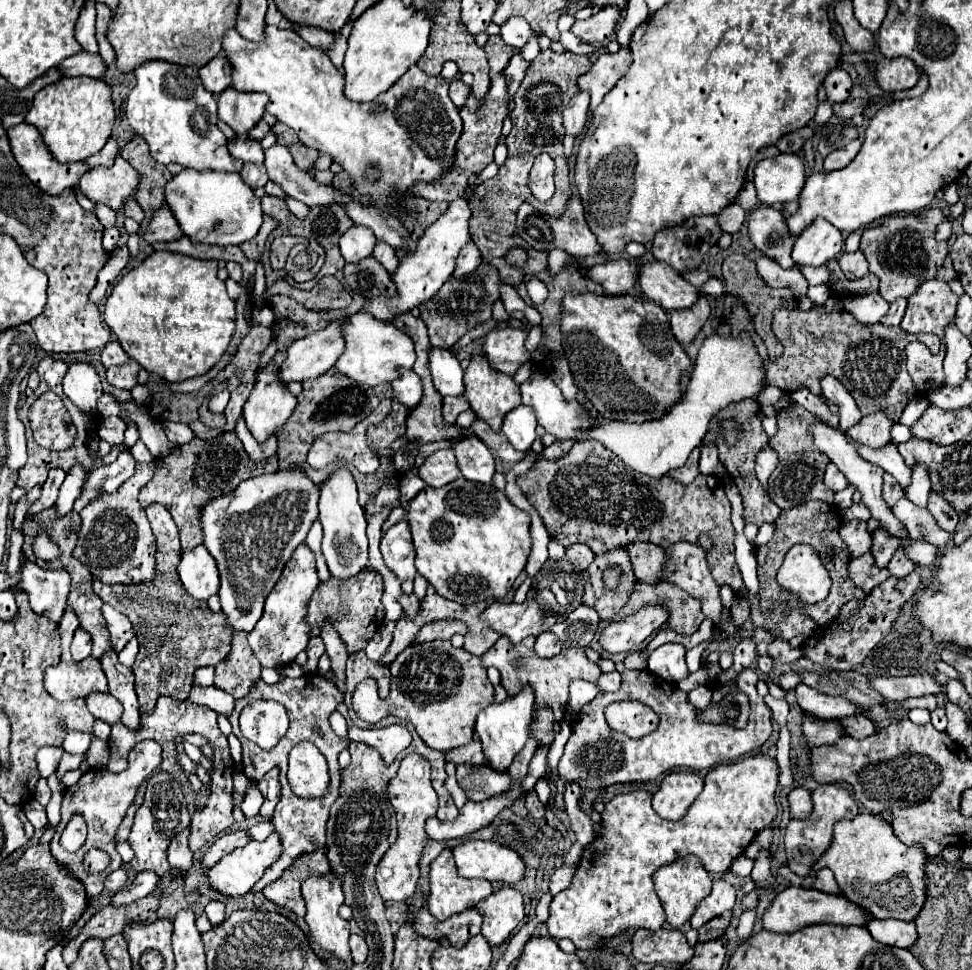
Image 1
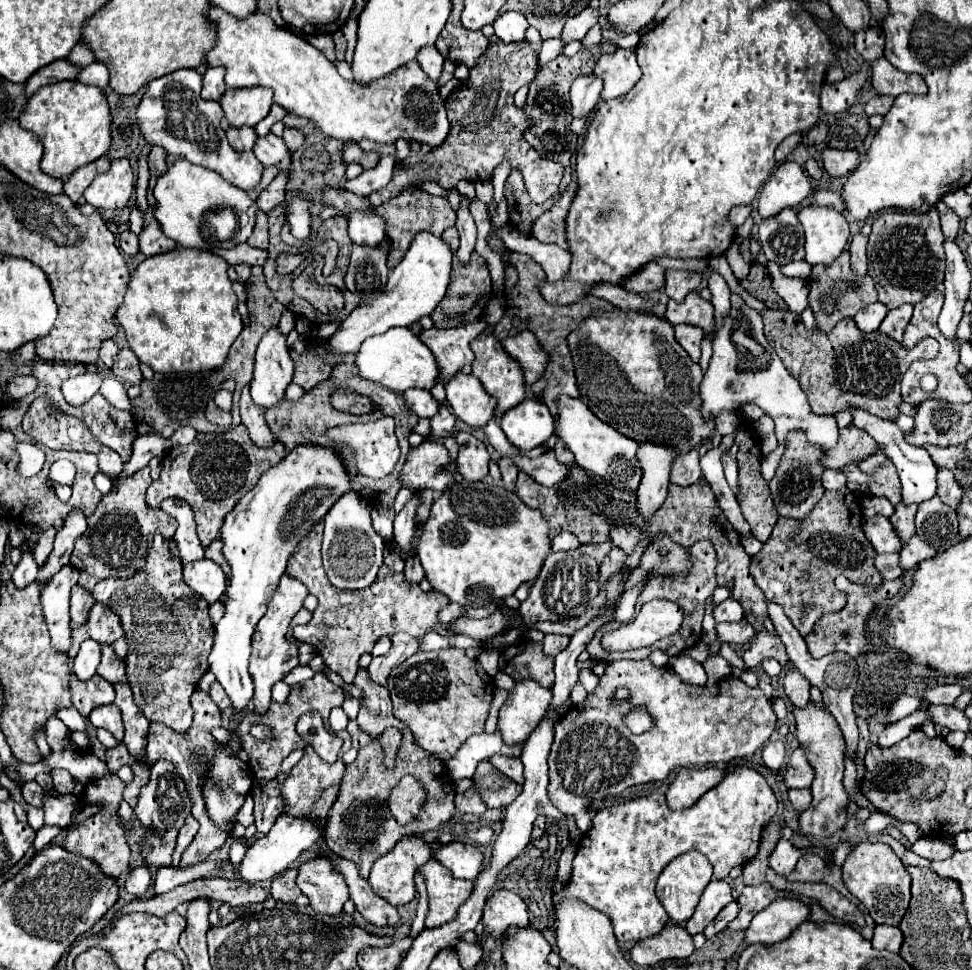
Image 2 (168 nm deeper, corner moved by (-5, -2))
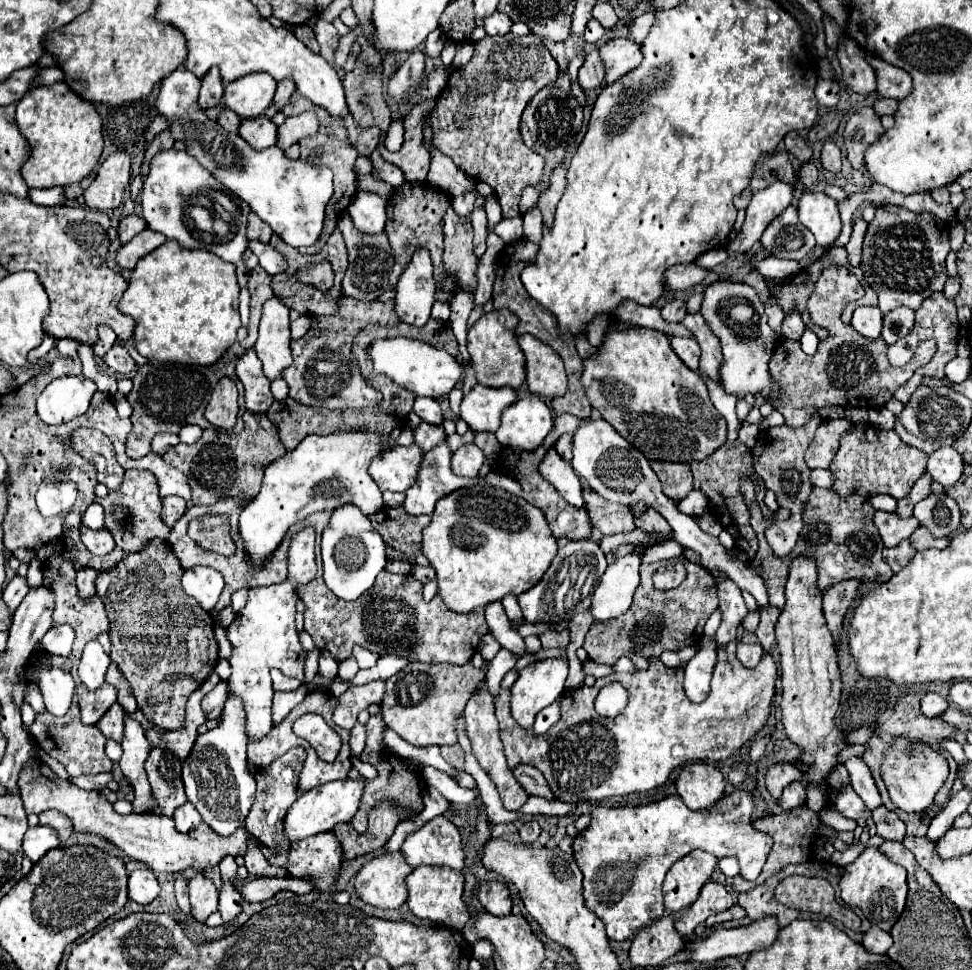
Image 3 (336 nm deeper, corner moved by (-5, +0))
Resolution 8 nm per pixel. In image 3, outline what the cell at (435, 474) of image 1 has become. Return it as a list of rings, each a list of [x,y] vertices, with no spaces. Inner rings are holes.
[[[416,444],[412,446],[394,446],[380,456],[372,458],[368,474],[374,478],[378,488],[390,492],[406,492],[418,474],[418,466],[422,462],[422,452]]]

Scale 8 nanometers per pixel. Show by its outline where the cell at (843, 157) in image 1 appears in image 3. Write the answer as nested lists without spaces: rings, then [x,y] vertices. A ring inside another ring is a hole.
[[[832,140],[824,142],[820,160],[822,160],[822,168],[828,172],[840,172],[842,170],[842,152]]]

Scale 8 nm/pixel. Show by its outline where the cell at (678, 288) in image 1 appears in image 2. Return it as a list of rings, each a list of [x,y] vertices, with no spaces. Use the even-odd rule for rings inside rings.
[[[690,292],[686,296],[686,300],[682,300],[682,304],[678,304],[676,300],[668,302],[666,308],[666,318],[676,326],[676,324],[692,324],[692,326],[700,326],[704,330],[704,334],[714,330],[714,306],[704,300],[698,292]]]

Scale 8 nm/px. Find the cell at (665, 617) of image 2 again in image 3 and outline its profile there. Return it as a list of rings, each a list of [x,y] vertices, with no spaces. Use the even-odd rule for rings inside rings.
[[[768,652],[762,656],[762,660],[760,660],[754,668],[746,668],[746,666],[742,666],[738,660],[732,660],[732,662],[718,662],[718,664],[714,666],[712,692],[710,692],[710,696],[708,696],[702,704],[692,704],[692,702],[686,698],[686,694],[684,694],[682,670],[670,670],[670,668],[666,668],[658,658],[652,658],[648,670],[638,670],[636,674],[612,674],[612,676],[608,676],[608,678],[598,678],[596,684],[594,684],[592,688],[588,688],[588,686],[578,686],[578,688],[574,688],[574,690],[564,692],[564,694],[560,696],[560,720],[558,720],[554,726],[550,726],[550,730],[548,730],[546,734],[538,734],[538,736],[534,734],[532,728],[522,728],[522,726],[518,726],[518,724],[514,722],[514,718],[512,718],[512,714],[510,714],[510,690],[508,690],[508,688],[500,688],[500,692],[498,692],[496,700],[494,700],[494,702],[496,702],[494,706],[496,706],[496,718],[498,718],[498,722],[500,722],[500,740],[502,740],[502,744],[504,744],[504,754],[506,754],[506,760],[508,760],[510,770],[512,770],[514,766],[518,766],[518,764],[530,764],[530,766],[538,768],[538,770],[544,774],[544,778],[548,780],[548,784],[550,784],[550,788],[552,788],[552,792],[556,794],[558,800],[564,800],[564,802],[584,802],[584,800],[602,800],[602,798],[606,798],[606,796],[626,796],[626,794],[634,794],[634,792],[650,792],[650,790],[662,786],[662,784],[670,778],[672,770],[678,768],[678,766],[684,764],[684,762],[704,762],[704,760],[714,760],[714,762],[718,762],[718,760],[726,760],[728,756],[736,754],[738,748],[744,746],[744,744],[766,724],[766,720],[768,720],[768,716],[770,716],[770,704],[772,704],[772,698],[774,698],[774,684],[776,684],[776,678],[778,678],[778,666],[776,666],[772,654],[768,654]],[[610,682],[620,682],[620,684],[628,690],[630,700],[628,700],[626,708],[624,708],[618,716],[614,716],[614,718],[604,718],[604,716],[600,716],[600,714],[594,710],[594,700],[596,700],[598,692],[600,692],[606,684],[610,684]]]

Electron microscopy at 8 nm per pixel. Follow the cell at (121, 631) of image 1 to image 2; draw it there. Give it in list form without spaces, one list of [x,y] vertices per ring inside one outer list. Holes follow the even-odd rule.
[[[94,604],[94,608],[90,610],[90,618],[84,626],[76,628],[72,632],[72,646],[70,646],[70,652],[68,656],[76,656],[80,644],[84,640],[96,640],[96,642],[114,642],[118,638],[124,638],[124,628],[122,628],[122,622],[120,618],[104,604]]]

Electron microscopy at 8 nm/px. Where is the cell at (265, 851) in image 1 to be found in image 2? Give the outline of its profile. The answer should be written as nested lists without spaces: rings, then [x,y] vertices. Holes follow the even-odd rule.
[[[280,816],[274,822],[274,826],[270,828],[270,832],[266,836],[258,838],[250,846],[244,860],[236,866],[236,874],[248,884],[258,884],[258,882],[270,880],[270,878],[278,876],[278,874],[282,874],[302,854],[302,850],[312,848],[318,838],[320,838],[320,832],[318,832],[318,824],[314,820],[308,820],[308,818],[294,820],[290,816]]]

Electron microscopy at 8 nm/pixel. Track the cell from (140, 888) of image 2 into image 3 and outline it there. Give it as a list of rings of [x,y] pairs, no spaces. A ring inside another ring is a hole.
[[[138,868],[130,874],[128,896],[138,904],[150,904],[160,894],[156,876],[148,868]]]

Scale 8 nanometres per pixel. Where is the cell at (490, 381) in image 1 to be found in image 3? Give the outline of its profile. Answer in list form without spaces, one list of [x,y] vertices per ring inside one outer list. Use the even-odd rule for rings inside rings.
[[[492,310],[484,314],[468,330],[468,352],[480,384],[492,386],[492,388],[500,388],[500,386],[518,388],[524,382],[524,376],[526,376],[524,352],[518,346],[516,326],[518,326],[518,318],[510,310]]]

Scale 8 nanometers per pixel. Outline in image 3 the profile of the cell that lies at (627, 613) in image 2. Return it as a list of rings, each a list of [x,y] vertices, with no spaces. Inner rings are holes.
[[[668,540],[664,544],[658,544],[658,546],[652,546],[644,552],[644,558],[642,562],[650,564],[650,562],[656,562],[656,560],[670,560],[670,558],[678,558],[678,556],[684,556],[684,548],[674,542],[674,540]]]

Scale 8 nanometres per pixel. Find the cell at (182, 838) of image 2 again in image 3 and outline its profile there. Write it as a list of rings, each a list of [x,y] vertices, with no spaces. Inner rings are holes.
[[[186,802],[184,806],[178,806],[178,810],[174,812],[174,820],[176,820],[176,828],[178,828],[180,832],[192,830],[194,826],[198,826],[198,824],[202,822],[198,810],[196,810],[190,802]]]

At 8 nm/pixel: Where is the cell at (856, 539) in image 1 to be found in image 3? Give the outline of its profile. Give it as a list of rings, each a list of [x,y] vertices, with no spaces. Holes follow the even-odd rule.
[[[876,512],[874,524],[880,530],[884,546],[898,546],[902,540],[910,538],[910,534],[918,528],[916,518],[900,518],[894,512]]]

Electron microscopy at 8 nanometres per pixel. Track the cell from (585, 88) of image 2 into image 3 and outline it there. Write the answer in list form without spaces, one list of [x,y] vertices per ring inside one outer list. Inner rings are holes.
[[[592,50],[586,56],[586,62],[578,70],[578,80],[584,90],[592,90],[594,86],[600,86],[604,82],[604,68],[602,68],[602,58],[598,56],[598,50]]]

